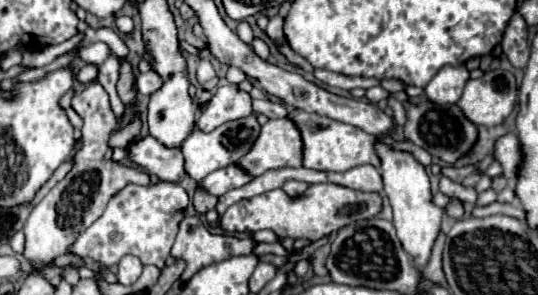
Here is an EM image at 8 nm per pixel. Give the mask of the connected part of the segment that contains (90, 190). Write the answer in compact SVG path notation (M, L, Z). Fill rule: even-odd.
M98 82L90 84L82 92L76 92L72 96L72 108L84 122L82 138L78 140L80 148L74 154L72 170L64 176L64 180L60 180L48 192L48 196L32 210L32 214L24 224L24 234L26 234L24 256L34 264L48 264L52 258L64 254L66 248L76 240L76 236L102 216L108 200L126 184L130 182L142 186L150 184L148 172L136 166L124 166L120 162L104 158L108 140L114 132L114 114L110 110L108 92Z

